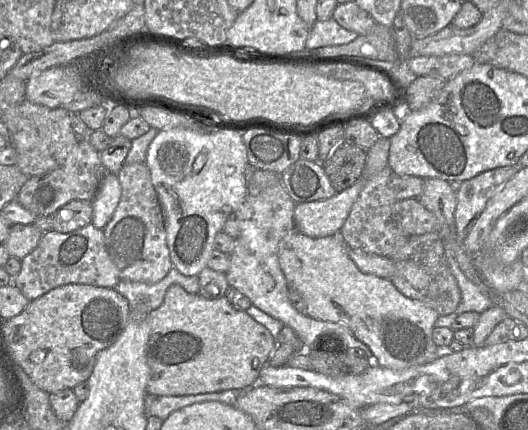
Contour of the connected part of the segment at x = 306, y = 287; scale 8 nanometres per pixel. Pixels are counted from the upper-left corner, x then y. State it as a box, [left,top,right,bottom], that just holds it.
[279,230,441,369]

